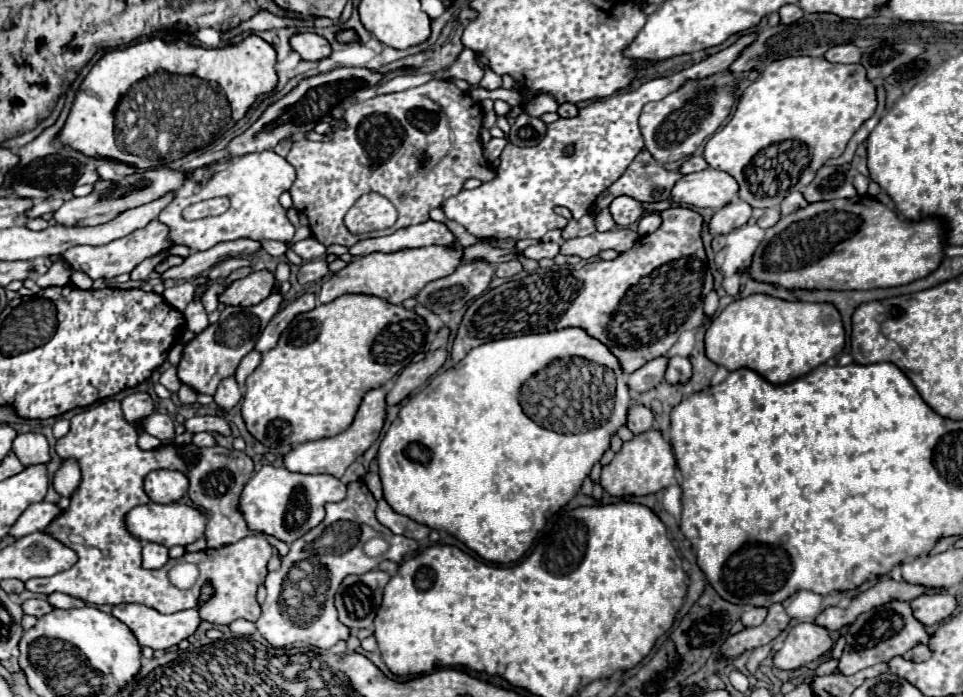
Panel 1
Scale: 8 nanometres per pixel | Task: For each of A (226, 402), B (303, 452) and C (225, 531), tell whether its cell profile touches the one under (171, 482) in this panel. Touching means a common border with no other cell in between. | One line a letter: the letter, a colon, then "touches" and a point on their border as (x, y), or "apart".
A: apart
B: apart
C: touches (188, 482)

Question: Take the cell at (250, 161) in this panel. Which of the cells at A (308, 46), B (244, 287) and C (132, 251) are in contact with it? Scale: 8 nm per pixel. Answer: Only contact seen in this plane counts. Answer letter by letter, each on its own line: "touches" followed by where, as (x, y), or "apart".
A: apart
B: apart
C: touches (169, 230)

